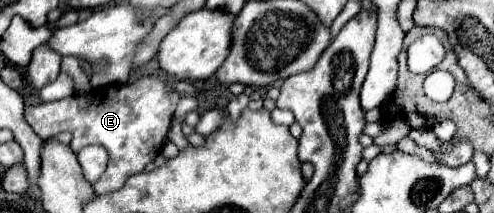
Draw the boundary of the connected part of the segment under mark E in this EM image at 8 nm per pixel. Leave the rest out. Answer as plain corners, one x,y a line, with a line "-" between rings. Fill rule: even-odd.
145,75
133,83
117,83
103,89
93,89
89,95
71,95
51,103
25,107
25,121
39,137
53,137
69,131
73,135
71,149
77,154
85,145
103,145
109,153
107,171
93,185
97,195
121,189
127,177
141,173
163,149
167,131
181,93
173,91
163,79

